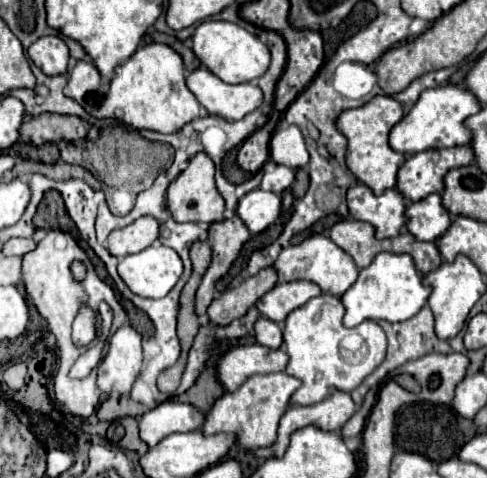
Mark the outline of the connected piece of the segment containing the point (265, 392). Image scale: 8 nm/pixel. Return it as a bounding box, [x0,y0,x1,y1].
[200,372,300,450]

